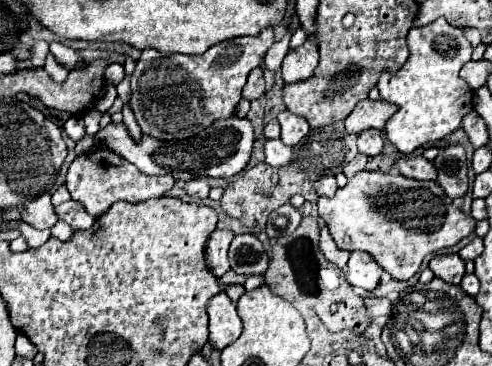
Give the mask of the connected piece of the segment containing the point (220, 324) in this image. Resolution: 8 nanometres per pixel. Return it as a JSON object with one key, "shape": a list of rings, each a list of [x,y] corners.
{"shape":[[[225,292],[207,302],[207,314],[209,314],[209,342],[215,348],[223,350],[241,336],[241,318],[235,310],[235,302],[231,302]]]}

